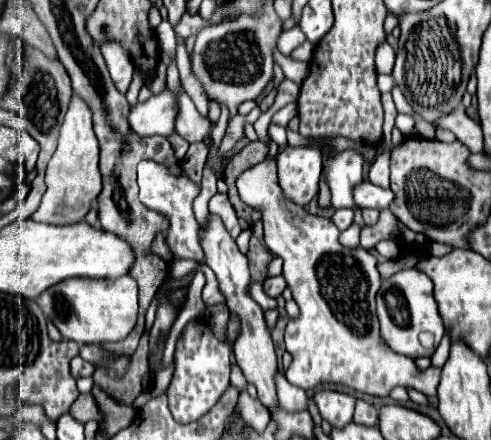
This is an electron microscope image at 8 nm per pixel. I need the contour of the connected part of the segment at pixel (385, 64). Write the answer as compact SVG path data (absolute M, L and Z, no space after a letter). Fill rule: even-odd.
M384 41L376 49L376 71L392 73L392 67L394 67L394 49Z

